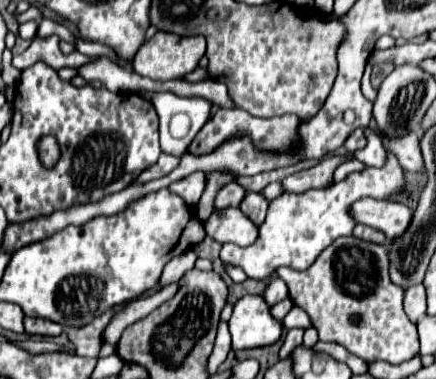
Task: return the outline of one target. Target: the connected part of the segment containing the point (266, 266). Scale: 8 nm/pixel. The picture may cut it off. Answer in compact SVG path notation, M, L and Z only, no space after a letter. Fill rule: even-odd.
M387 150L387 162L381 168L365 168L361 172L349 174L341 182L333 182L321 190L307 190L303 194L283 192L275 200L269 202L269 212L265 222L261 224L257 242L251 246L233 246L223 244L221 260L229 266L237 266L245 270L249 278L265 280L277 272L281 266L289 266L293 270L309 268L325 246L331 246L341 236L351 236L357 220L351 216L353 202L371 196L371 198L393 198L405 192L405 170L397 162L397 156Z

